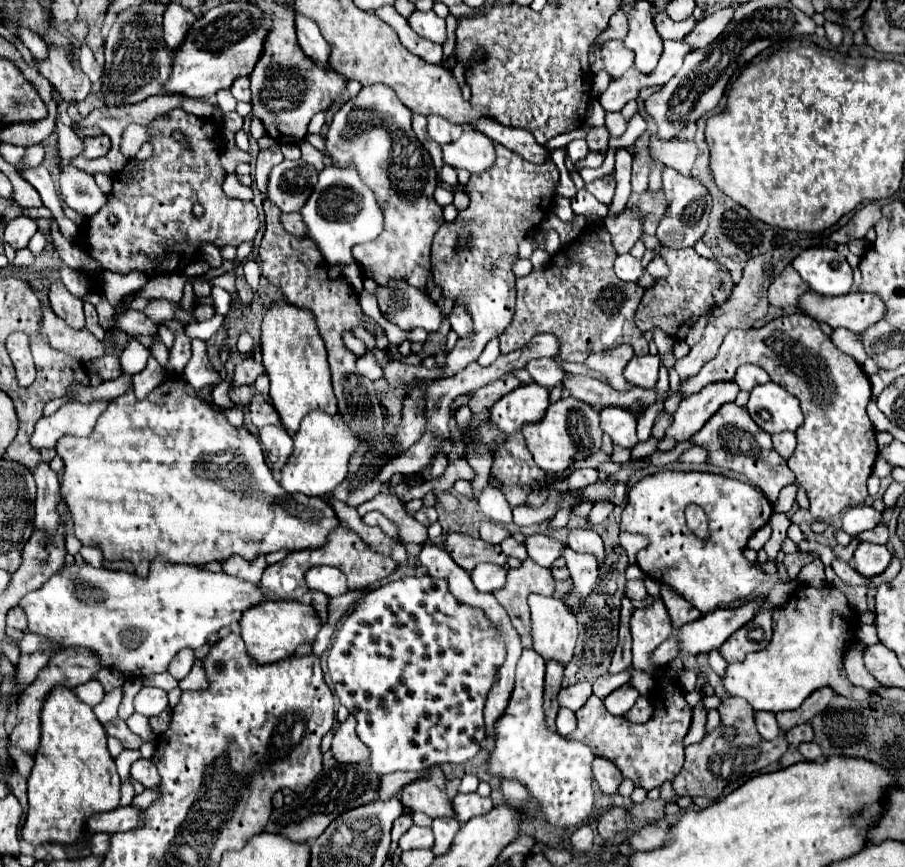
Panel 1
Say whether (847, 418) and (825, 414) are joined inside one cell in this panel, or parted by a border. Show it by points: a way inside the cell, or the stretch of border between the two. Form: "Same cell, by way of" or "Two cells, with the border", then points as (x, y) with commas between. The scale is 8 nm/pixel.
Same cell, by way of (837, 420)

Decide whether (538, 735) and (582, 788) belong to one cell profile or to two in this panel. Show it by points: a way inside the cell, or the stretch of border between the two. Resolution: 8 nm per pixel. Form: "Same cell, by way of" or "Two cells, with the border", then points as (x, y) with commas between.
Same cell, by way of (563, 760)

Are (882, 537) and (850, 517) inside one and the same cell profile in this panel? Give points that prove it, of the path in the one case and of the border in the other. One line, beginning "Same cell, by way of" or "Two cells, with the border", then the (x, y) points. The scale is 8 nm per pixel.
Two cells, with the border (854, 536), (858, 533), (861, 533), (862, 531), (869, 531), (875, 529), (882, 522)

